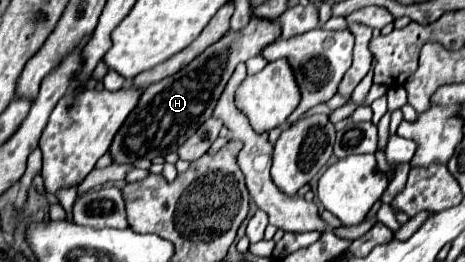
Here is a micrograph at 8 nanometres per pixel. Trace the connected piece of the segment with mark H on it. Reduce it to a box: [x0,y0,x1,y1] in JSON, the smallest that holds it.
[110,19,280,163]

